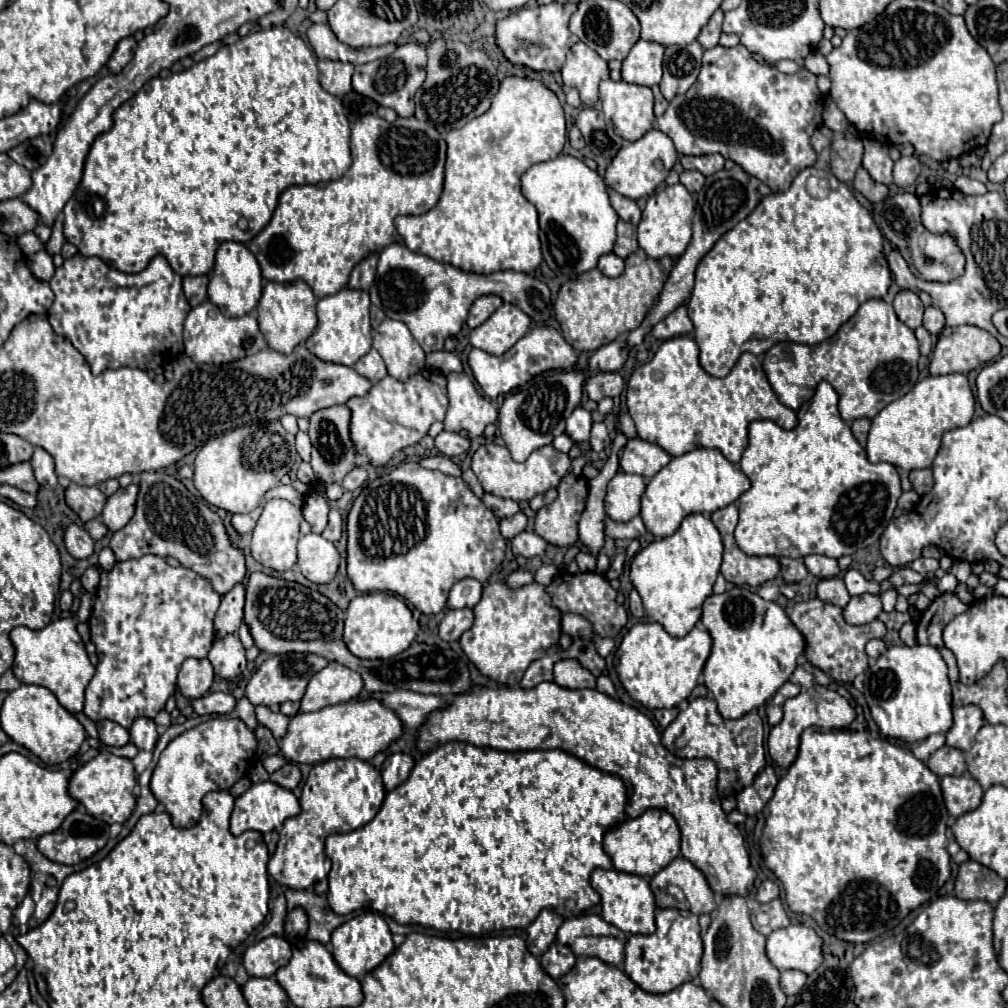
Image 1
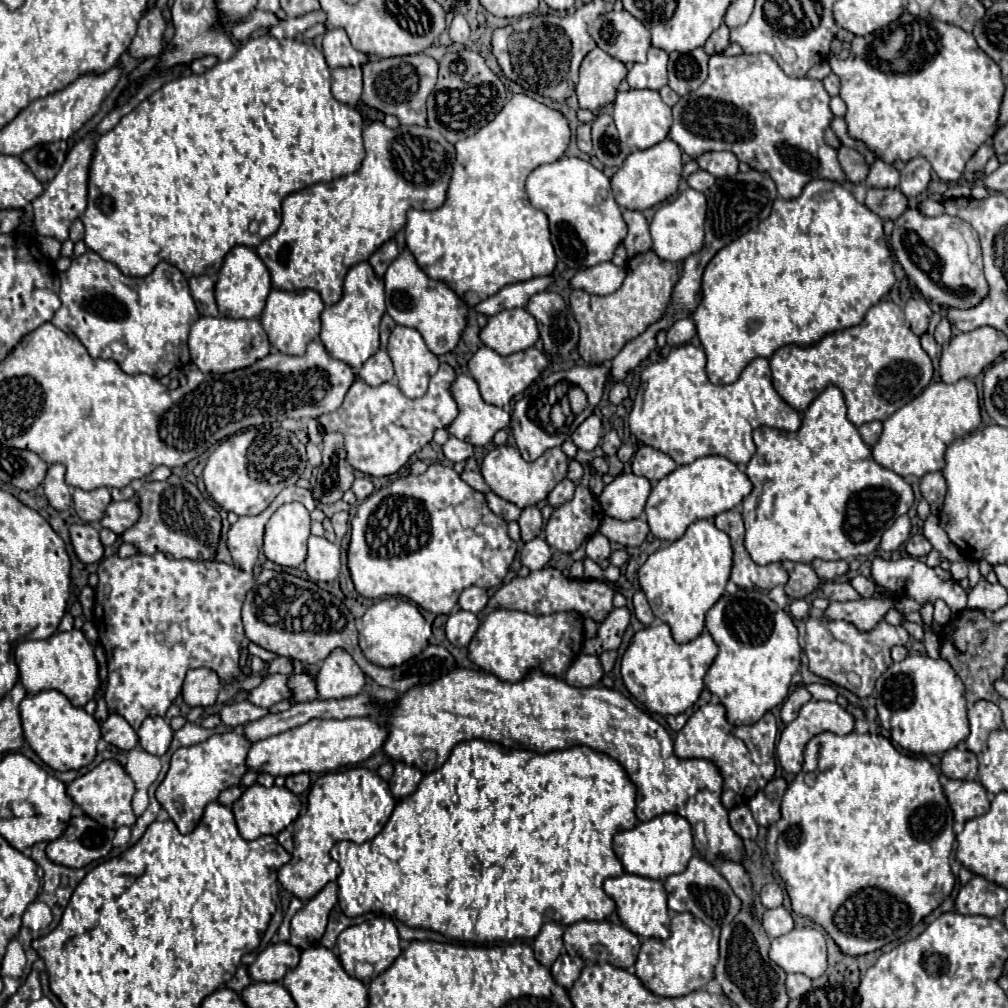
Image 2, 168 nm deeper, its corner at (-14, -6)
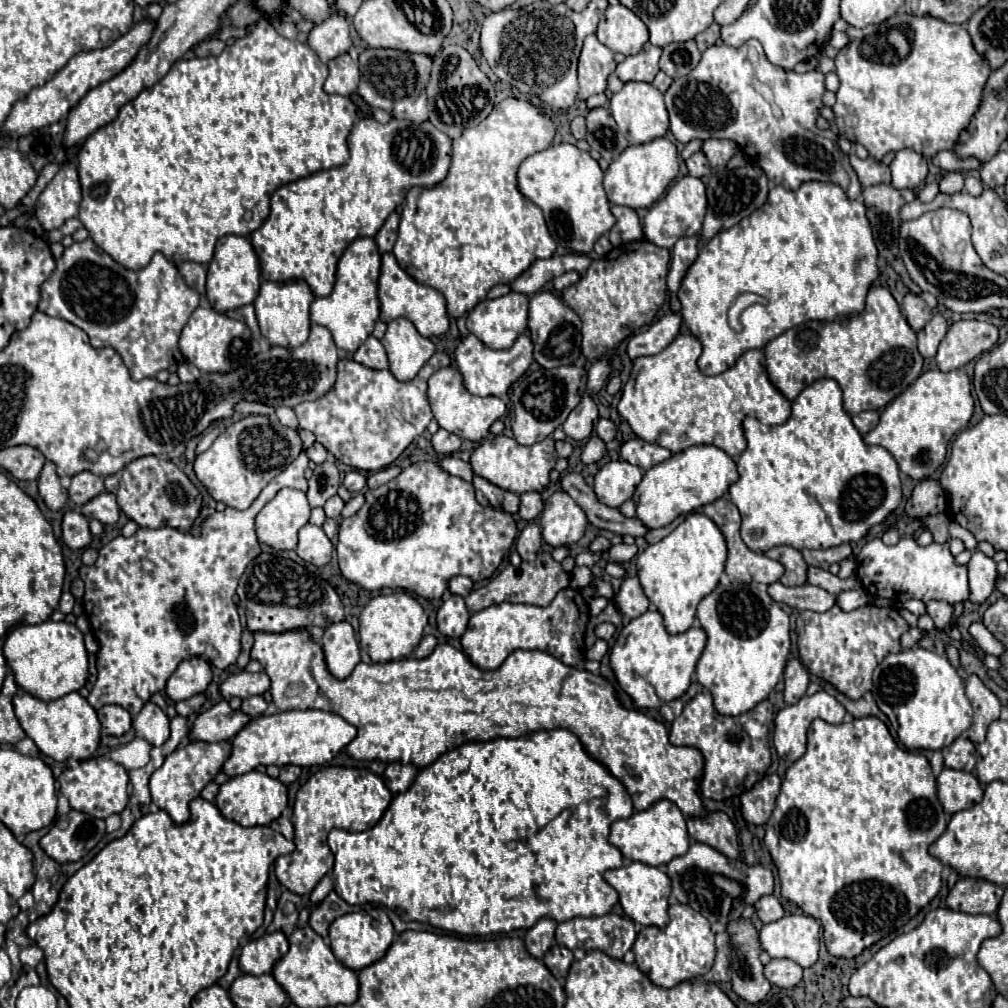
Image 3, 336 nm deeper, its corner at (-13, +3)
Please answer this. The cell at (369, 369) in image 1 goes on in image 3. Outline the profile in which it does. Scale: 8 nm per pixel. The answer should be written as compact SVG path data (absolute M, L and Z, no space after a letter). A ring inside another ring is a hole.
M369 335L365 339L365 343L355 351L353 359L365 367L371 367L371 369L387 369L389 367L387 353L385 353L381 341L375 339L373 335Z

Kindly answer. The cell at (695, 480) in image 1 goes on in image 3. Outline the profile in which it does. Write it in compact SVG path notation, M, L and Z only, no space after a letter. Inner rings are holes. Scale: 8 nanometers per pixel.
M695 445L681 453L671 455L667 461L651 467L641 483L635 489L635 509L637 517L649 529L659 529L671 523L675 517L689 513L697 507L713 503L727 487L737 479L737 465L735 461L715 445Z

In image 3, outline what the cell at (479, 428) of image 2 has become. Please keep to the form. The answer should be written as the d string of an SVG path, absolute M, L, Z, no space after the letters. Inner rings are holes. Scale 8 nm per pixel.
M453 365L443 367L429 377L427 401L431 405L431 411L433 411L439 427L447 429L449 433L453 433L461 439L471 439L471 441L481 441L483 437L487 437L491 423L497 421L499 417L503 417L505 409L507 409L505 401L499 397L475 397L475 395L467 393L467 389L463 387L463 379Z

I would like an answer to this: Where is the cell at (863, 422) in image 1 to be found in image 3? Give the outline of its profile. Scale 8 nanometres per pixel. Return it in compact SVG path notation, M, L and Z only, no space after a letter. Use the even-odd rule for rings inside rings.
M863 411L851 417L853 425L857 427L857 431L861 435L865 435L867 431L871 431L871 427L875 427L875 423L879 423L879 413L877 411Z

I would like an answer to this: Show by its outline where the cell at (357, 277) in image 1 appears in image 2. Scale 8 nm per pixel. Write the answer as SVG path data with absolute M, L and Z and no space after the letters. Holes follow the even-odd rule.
M390 240L390 242L382 244L382 246L370 256L368 264L374 268L374 272L376 272L378 278L384 278L384 272L388 270L388 264L390 264L396 256L398 256L398 246L396 246L394 240Z

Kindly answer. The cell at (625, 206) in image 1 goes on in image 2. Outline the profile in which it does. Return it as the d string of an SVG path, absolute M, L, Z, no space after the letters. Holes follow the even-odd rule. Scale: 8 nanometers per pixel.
M622 210L622 216L628 224L628 236L624 238L624 246L630 256L636 256L640 252L652 250L652 238L650 238L650 226L642 212L636 210Z

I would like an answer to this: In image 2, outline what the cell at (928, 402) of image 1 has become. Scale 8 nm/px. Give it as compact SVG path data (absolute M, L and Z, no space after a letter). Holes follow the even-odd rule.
M962 378L954 384L936 382L930 384L920 396L908 402L904 408L896 410L888 420L884 420L884 432L880 440L872 446L874 460L900 474L922 478L928 472L944 468L944 452L954 438L962 438L976 430L982 422L978 390L972 380Z

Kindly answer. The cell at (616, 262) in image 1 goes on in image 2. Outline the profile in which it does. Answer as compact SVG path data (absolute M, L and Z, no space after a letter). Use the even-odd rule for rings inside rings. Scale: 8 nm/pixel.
M602 262L602 264L596 264L592 268L580 270L570 280L570 286L572 288L584 288L586 292L592 292L598 296L606 296L606 294L616 292L616 288L620 288L624 278L626 278L624 268L614 266L612 262Z

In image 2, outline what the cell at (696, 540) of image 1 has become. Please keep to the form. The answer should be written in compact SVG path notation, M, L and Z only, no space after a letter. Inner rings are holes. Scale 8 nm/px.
M698 520L688 526L686 534L656 550L638 570L640 588L644 590L652 612L672 628L674 640L692 642L704 630L706 612L718 602L726 590L732 568L730 536L716 528L712 520Z

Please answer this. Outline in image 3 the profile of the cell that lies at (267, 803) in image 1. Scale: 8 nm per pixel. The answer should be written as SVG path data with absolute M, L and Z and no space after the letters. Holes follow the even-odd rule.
M249 771L245 775L233 777L227 783L223 783L215 797L215 805L219 807L223 817L227 817L243 827L269 825L287 807L287 787L283 783L279 783L279 779L271 779L265 773Z

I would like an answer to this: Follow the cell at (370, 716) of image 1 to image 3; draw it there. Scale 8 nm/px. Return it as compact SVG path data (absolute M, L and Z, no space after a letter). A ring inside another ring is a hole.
M319 709L305 711L281 711L277 715L261 715L251 719L235 737L229 739L231 753L223 763L223 773L229 777L249 773L257 765L325 765L329 763L351 739L355 737L355 727L343 717Z

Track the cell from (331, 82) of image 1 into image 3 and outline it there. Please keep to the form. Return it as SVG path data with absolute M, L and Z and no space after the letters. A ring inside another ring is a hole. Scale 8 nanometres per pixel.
M347 53L329 61L329 77L323 85L327 93L347 97L357 89L357 83L359 83L359 69L357 63Z

